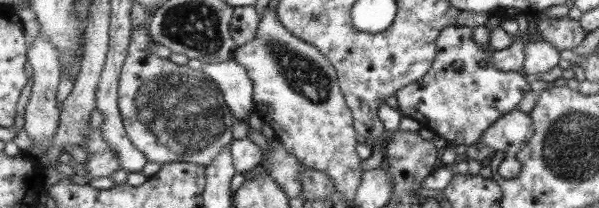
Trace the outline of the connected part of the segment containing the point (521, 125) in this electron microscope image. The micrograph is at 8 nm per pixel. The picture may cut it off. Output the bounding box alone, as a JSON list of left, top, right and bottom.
[482,109,534,180]

